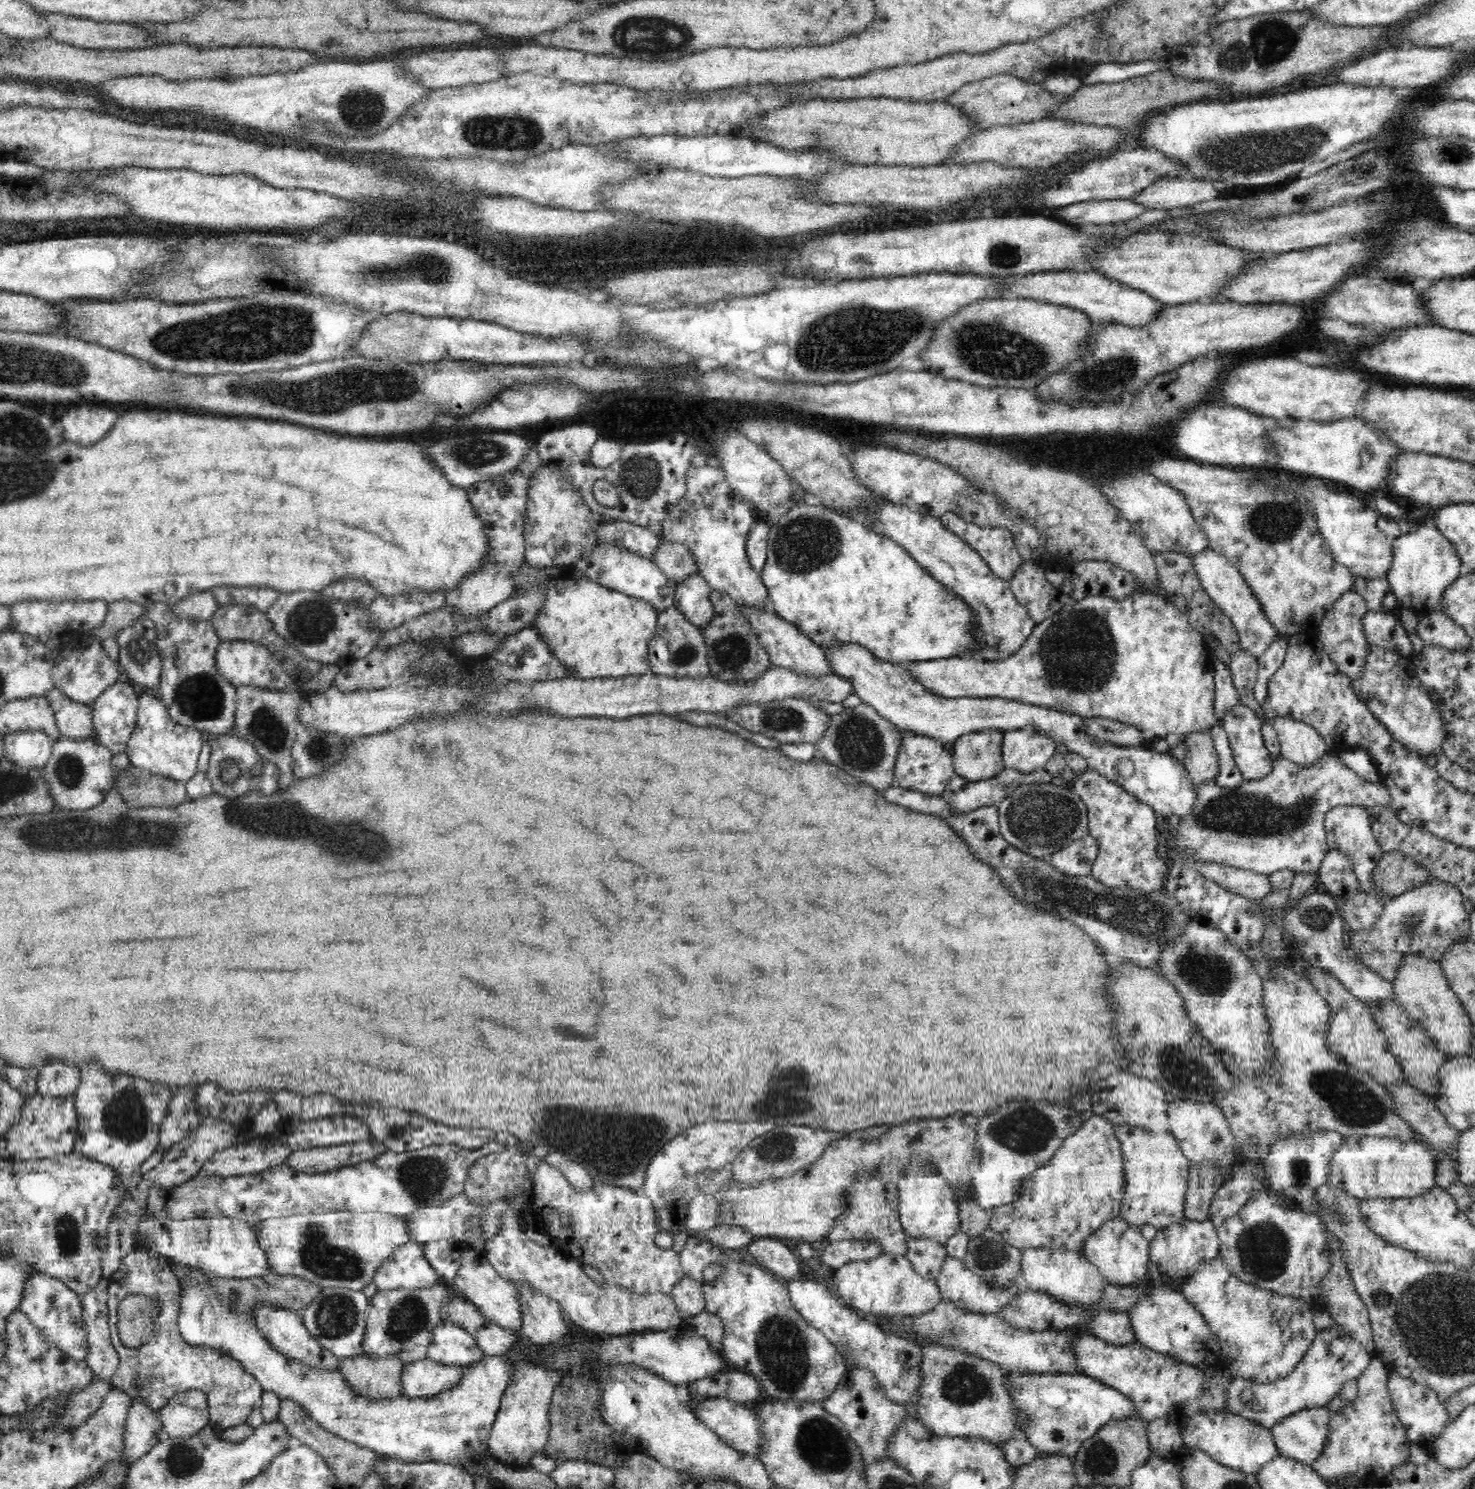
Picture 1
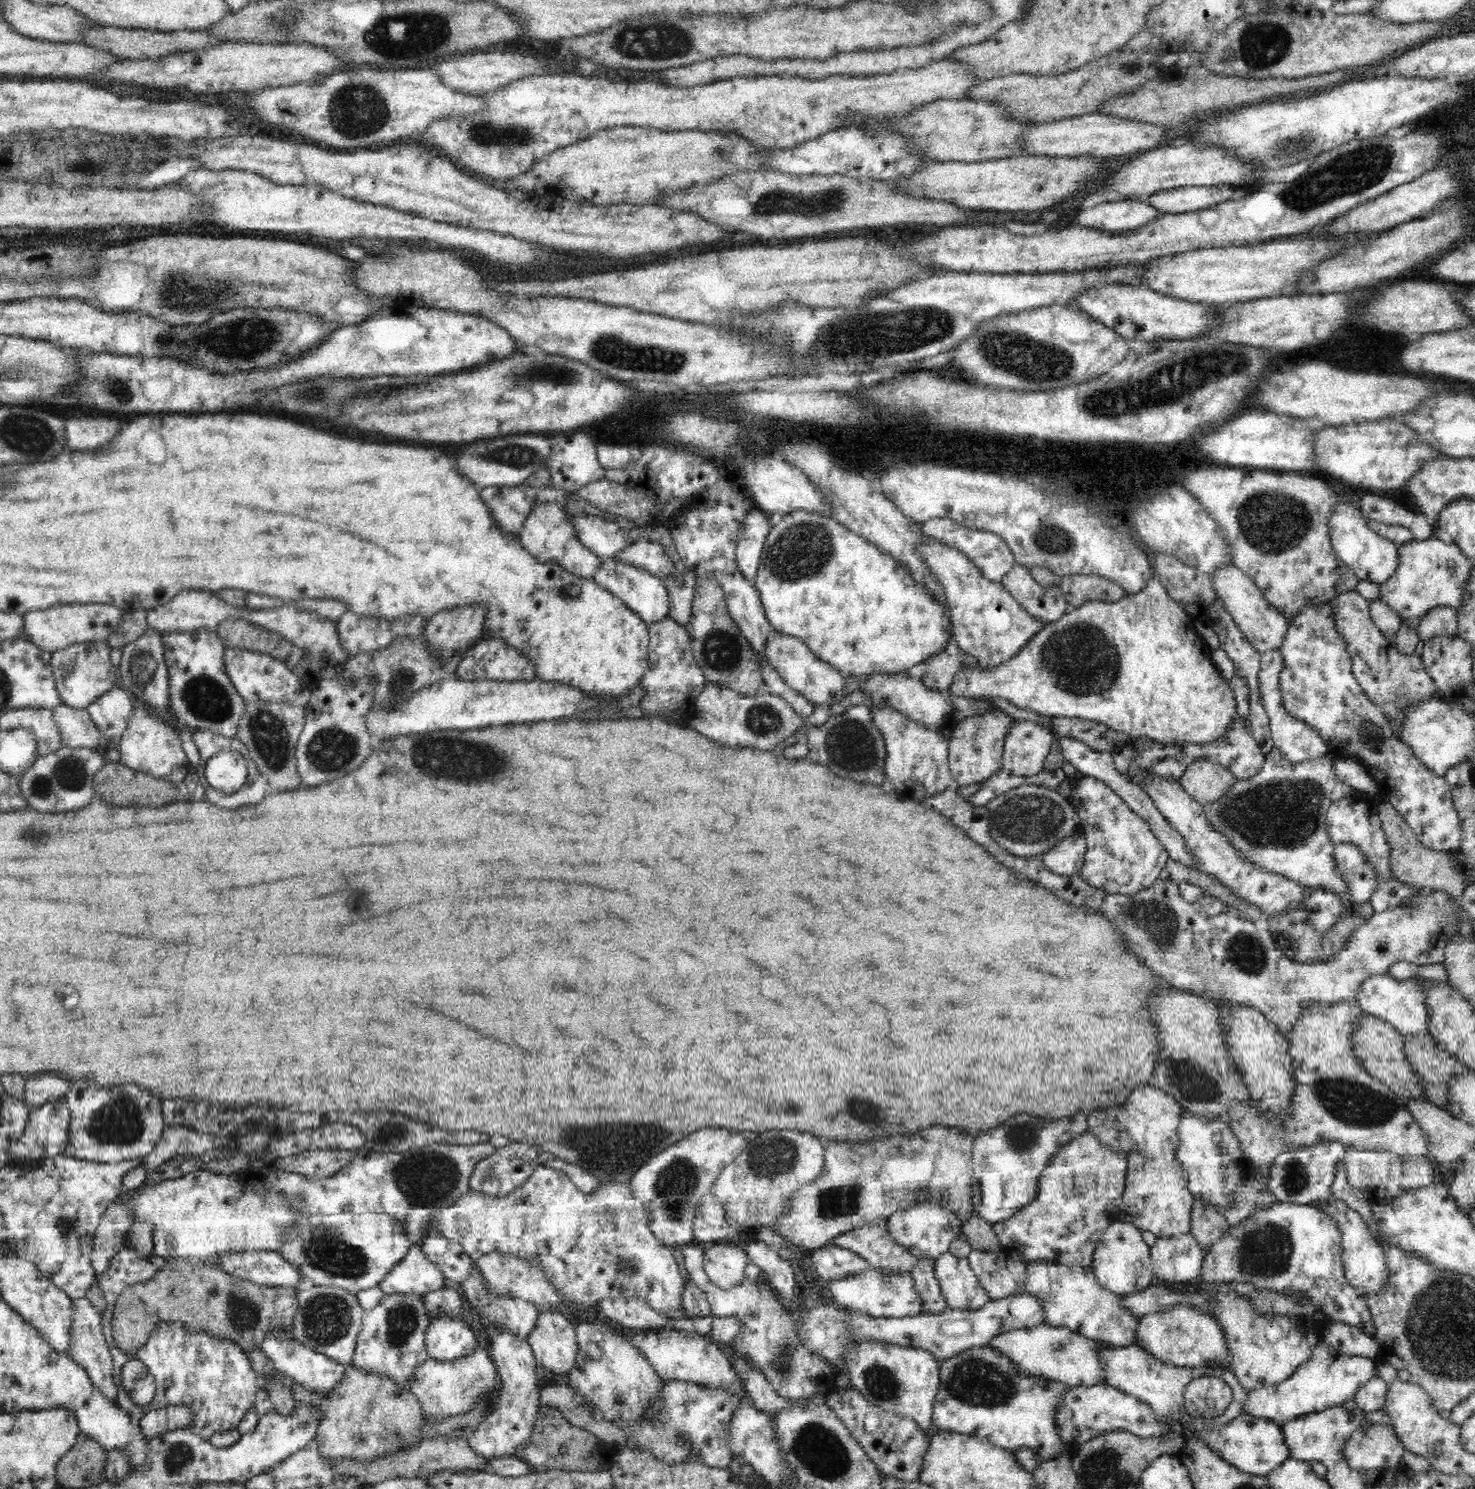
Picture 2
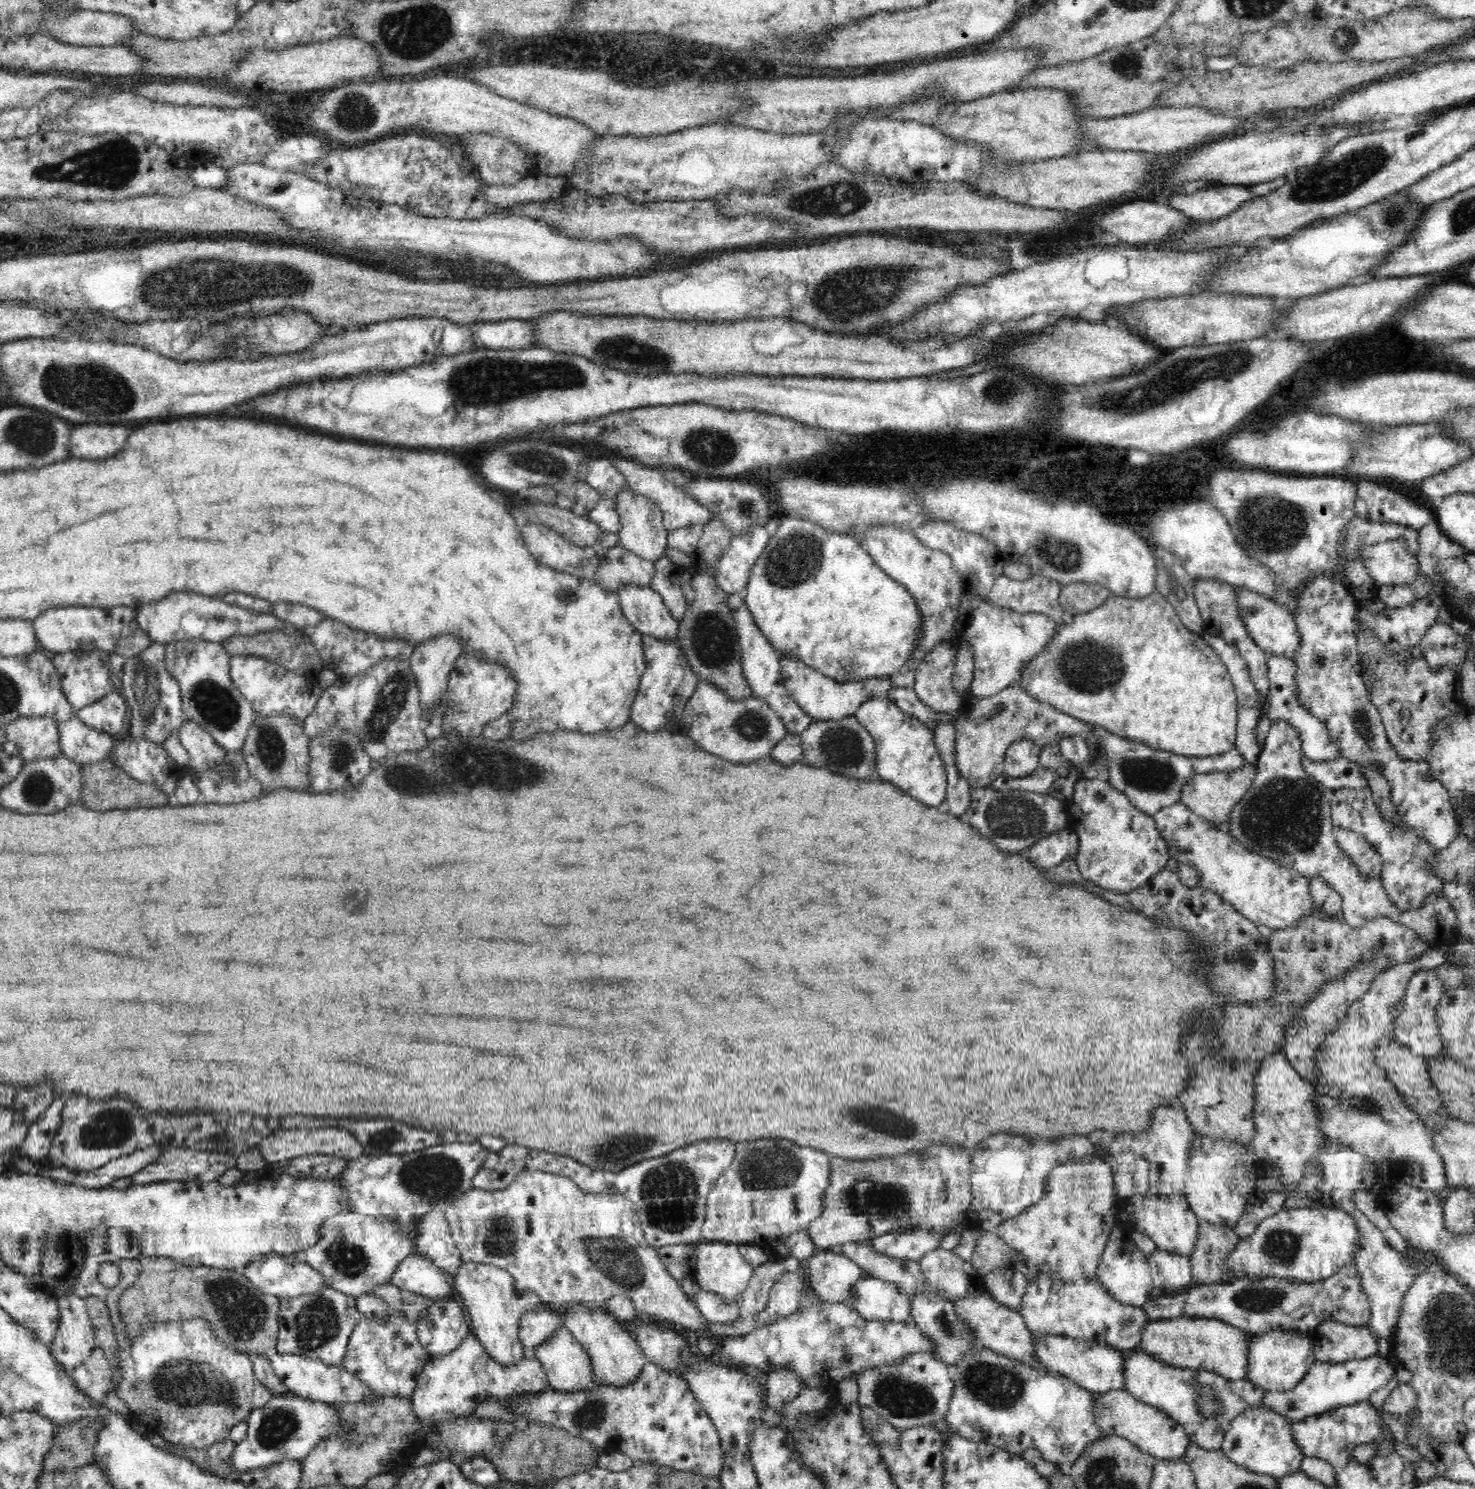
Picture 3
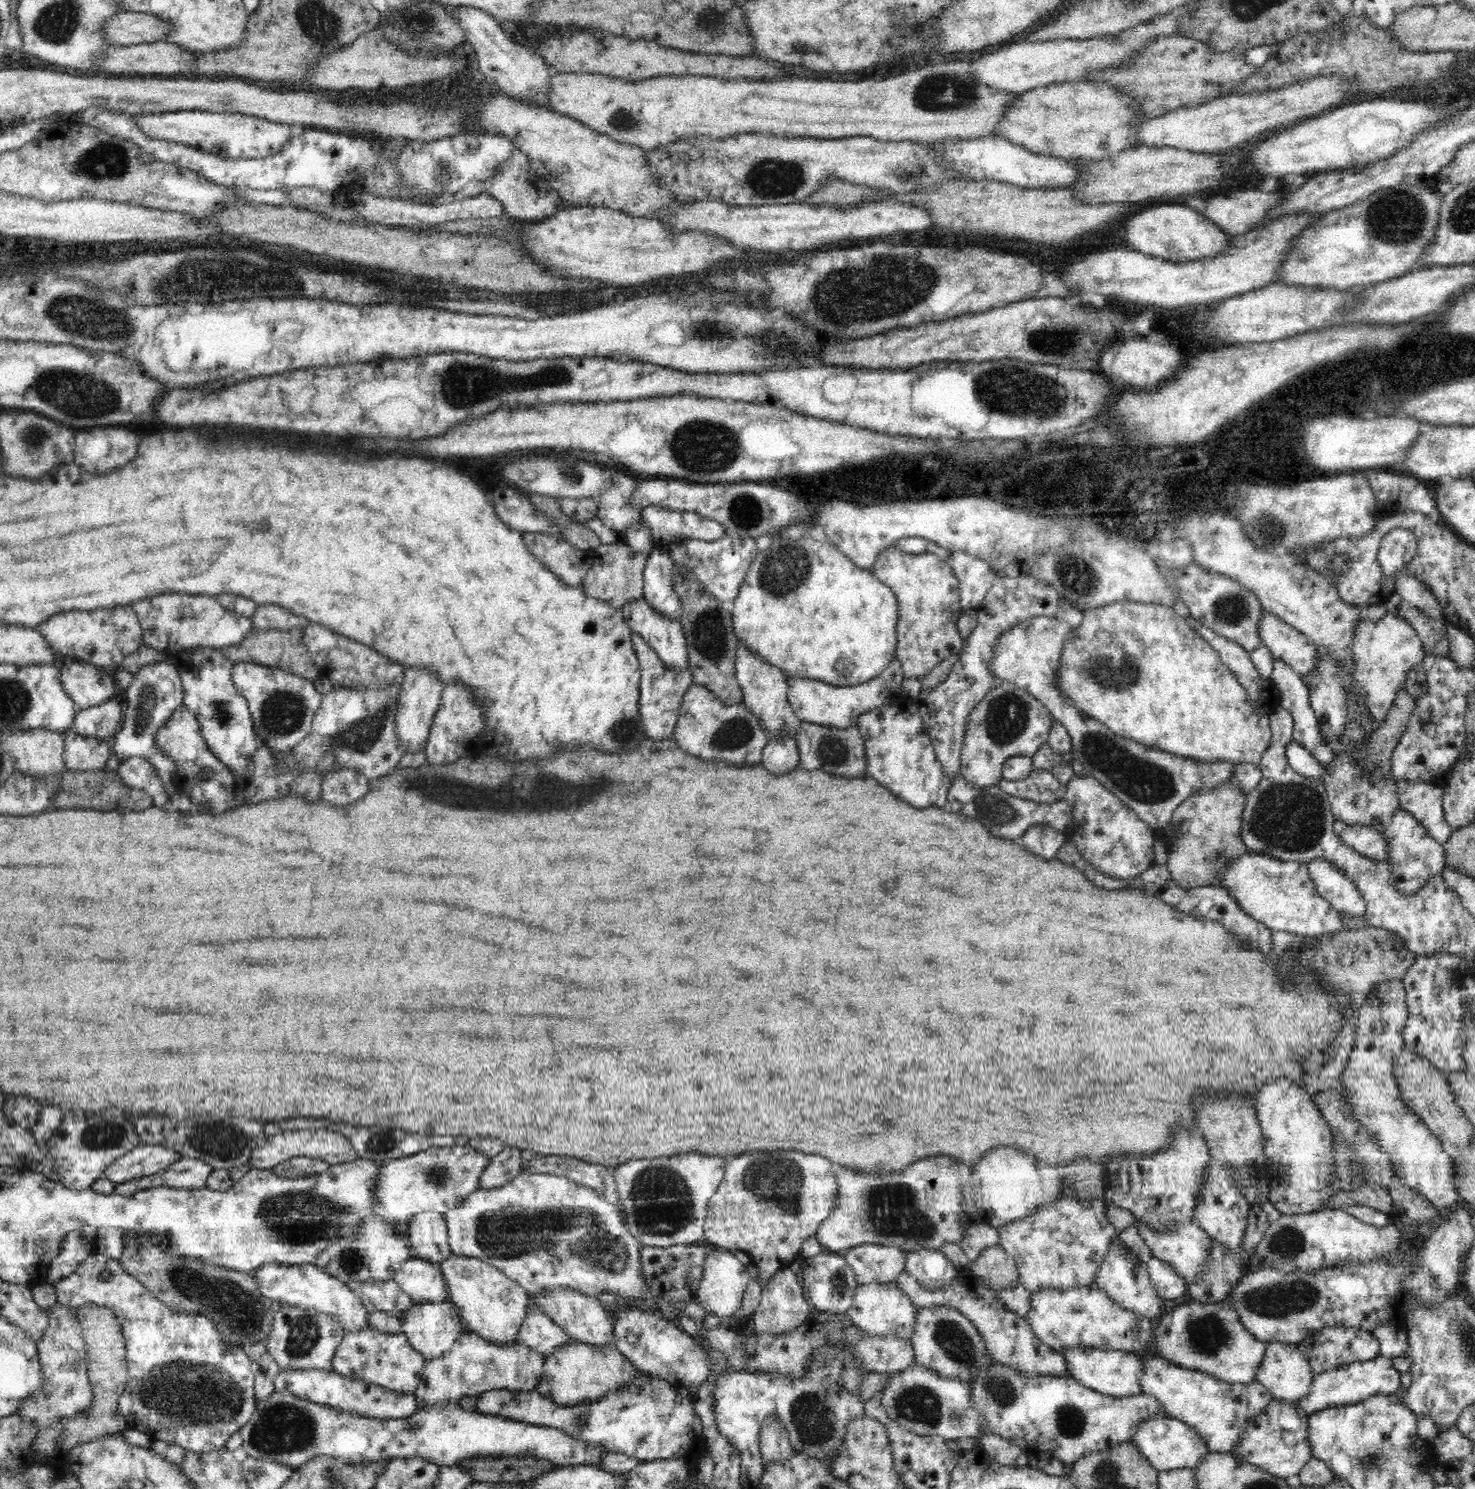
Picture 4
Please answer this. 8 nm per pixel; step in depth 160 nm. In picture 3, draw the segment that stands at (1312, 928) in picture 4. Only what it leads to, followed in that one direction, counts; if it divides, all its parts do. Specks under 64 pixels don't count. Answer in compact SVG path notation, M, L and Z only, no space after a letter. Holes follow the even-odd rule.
M1180 801L1162 808L1154 817L1168 843L1169 855L1195 866L1200 873L1200 886L1218 893L1254 924L1282 930L1305 916L1319 915L1313 906L1311 879L1297 870L1285 869L1278 861L1244 848L1229 832L1216 830Z

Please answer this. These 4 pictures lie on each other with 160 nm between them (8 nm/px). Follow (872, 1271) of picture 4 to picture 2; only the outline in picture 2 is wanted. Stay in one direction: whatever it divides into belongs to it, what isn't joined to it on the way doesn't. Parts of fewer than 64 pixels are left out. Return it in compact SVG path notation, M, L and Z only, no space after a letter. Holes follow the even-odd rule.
M919 1194L916 1203L907 1209L898 1209L888 1218L891 1236L918 1258L936 1258L948 1252L952 1242L962 1231L963 1220L958 1217L958 1213L940 1206L940 1203L934 1202L934 1197L937 1196Z

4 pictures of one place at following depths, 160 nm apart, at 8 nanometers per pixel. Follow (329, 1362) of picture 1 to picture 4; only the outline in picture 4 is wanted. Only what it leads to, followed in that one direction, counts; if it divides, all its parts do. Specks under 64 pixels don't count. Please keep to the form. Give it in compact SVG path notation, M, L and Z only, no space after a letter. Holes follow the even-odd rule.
M280 1369L273 1381L278 1392L288 1391L298 1398L368 1418L382 1420L408 1418L419 1409L414 1392L396 1393L382 1386L346 1378L334 1371Z

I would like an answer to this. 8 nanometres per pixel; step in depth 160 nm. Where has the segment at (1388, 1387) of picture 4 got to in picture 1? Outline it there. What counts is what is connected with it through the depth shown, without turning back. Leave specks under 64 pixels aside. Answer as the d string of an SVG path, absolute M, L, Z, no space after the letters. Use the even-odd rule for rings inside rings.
M1335 1322L1330 1328L1317 1331L1316 1338L1306 1351L1306 1354L1300 1359L1292 1374L1286 1378L1281 1378L1276 1382L1254 1382L1246 1377L1228 1376L1227 1385L1225 1386L1225 1408L1233 1414L1240 1415L1264 1428L1270 1428L1273 1424L1280 1422L1289 1414L1294 1414L1299 1410L1311 1409L1314 1407L1332 1406L1338 1392L1344 1384L1352 1379L1357 1379L1367 1368L1372 1355L1362 1346L1362 1343L1352 1337Z

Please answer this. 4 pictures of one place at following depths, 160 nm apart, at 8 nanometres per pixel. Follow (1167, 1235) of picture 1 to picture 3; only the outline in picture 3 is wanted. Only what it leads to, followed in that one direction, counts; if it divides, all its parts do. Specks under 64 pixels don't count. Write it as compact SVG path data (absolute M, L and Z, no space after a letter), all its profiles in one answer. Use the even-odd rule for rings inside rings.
M1154 1250L1148 1264L1153 1285L1166 1292L1180 1290L1192 1283L1191 1262L1188 1256L1172 1251Z

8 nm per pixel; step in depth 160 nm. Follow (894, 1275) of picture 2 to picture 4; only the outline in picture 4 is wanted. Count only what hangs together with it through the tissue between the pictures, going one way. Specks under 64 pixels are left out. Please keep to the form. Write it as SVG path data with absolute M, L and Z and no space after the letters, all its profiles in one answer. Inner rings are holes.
M892 1281L868 1283L857 1287L852 1307L845 1314L850 1318L850 1322L868 1335L880 1337L894 1335L900 1339L911 1340L918 1310L919 1308L912 1303L897 1281Z

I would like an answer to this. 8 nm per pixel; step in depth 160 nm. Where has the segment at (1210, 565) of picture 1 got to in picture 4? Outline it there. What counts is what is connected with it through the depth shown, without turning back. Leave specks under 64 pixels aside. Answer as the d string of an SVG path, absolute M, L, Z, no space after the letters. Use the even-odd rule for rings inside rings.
M1265 611L1261 616L1258 628L1261 640L1274 660L1288 663L1309 688L1314 688L1310 680L1317 666L1317 646L1305 634L1280 620L1271 611Z

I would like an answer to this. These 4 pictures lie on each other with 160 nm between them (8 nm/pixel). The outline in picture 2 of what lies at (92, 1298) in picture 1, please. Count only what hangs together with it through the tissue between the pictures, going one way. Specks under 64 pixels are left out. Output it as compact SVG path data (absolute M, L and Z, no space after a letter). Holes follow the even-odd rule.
M86 1297L74 1300L73 1306L75 1306L75 1312L72 1316L72 1342L70 1348L66 1350L66 1353L68 1353L70 1358L74 1359L76 1363L86 1369L94 1386L96 1386L107 1399L116 1401L117 1386L113 1381L113 1356L107 1345L103 1331L103 1314L98 1308L94 1307L92 1302Z

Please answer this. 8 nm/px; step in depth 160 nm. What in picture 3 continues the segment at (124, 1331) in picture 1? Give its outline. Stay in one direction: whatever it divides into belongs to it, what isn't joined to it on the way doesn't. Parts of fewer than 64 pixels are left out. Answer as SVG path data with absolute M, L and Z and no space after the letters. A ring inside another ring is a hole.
M140 1256L136 1258L144 1270L142 1280L137 1280L132 1287L123 1294L120 1300L120 1315L125 1322L127 1333L132 1338L140 1335L144 1328L152 1323L177 1321L182 1318L204 1318L220 1341L226 1346L238 1349L243 1353L266 1354L266 1351L275 1348L279 1330L280 1298L275 1295L266 1295L256 1288L240 1271L215 1269L206 1266L184 1264L182 1260L167 1256Z

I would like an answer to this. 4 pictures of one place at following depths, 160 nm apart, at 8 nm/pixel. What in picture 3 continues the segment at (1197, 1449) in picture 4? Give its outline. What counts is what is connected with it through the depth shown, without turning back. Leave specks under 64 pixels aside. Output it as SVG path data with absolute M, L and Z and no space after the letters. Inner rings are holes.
M1126 1390L1107 1391L1097 1394L1097 1425L1104 1436L1116 1434L1126 1438L1156 1460L1177 1460L1185 1457L1192 1440L1185 1428L1172 1420L1164 1411L1136 1400Z

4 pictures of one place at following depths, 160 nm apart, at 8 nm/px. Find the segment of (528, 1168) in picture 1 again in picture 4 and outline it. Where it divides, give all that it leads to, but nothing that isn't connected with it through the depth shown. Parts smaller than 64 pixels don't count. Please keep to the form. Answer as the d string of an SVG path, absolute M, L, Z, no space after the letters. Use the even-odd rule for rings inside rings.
M506 1148L490 1159L484 1176L480 1178L481 1189L492 1189L506 1185L523 1172L521 1149Z

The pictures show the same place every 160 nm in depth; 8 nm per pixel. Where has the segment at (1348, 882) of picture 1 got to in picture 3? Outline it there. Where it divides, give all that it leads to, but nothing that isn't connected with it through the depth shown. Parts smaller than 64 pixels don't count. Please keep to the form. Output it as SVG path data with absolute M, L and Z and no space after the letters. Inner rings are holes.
M1333 826L1333 833L1338 846L1352 858L1366 878L1373 879L1376 876L1381 876L1383 869L1382 857L1361 834L1354 833L1352 830L1340 829L1336 826Z

